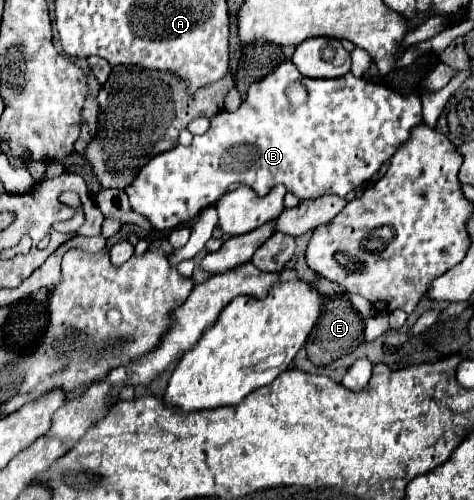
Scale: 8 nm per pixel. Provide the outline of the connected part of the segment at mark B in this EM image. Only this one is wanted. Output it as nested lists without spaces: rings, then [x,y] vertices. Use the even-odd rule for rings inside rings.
[[[285,61],[271,75],[249,87],[247,99],[237,111],[219,111],[215,117],[211,117],[209,131],[195,137],[189,147],[177,145],[145,163],[137,177],[127,185],[125,193],[129,195],[133,211],[149,219],[151,227],[159,231],[175,229],[181,223],[197,217],[233,183],[251,185],[259,195],[267,195],[277,183],[283,183],[299,199],[315,199],[325,193],[345,197],[349,191],[369,181],[379,167],[393,157],[399,145],[409,139],[411,127],[417,123],[421,123],[421,99],[417,93],[409,93],[405,97],[381,83],[359,79],[353,73],[339,79],[307,79],[291,61]],[[293,81],[307,87],[307,101],[299,107],[291,107],[285,95],[287,85]]]

